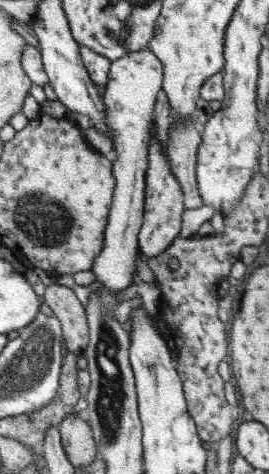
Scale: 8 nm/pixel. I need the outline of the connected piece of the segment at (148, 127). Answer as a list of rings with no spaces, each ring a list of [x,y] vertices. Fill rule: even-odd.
[[[150,48],[138,50],[137,52],[130,52],[123,56],[123,58],[118,58],[112,62],[112,66],[110,69],[110,78],[104,93],[104,99],[106,102],[107,112],[108,112],[108,125],[112,128],[113,134],[113,142],[115,142],[113,148],[115,152],[112,153],[112,158],[114,161],[114,175],[117,179],[117,186],[114,192],[114,206],[112,207],[112,213],[110,217],[109,224],[107,225],[106,230],[106,241],[103,252],[95,259],[94,268],[92,272],[94,273],[95,280],[100,282],[103,285],[103,289],[100,289],[100,299],[104,304],[103,313],[109,315],[112,319],[115,318],[115,308],[117,308],[117,304],[119,302],[115,301],[115,296],[113,292],[121,292],[121,290],[125,290],[125,288],[129,288],[133,282],[133,273],[135,273],[135,260],[137,260],[137,254],[140,254],[140,232],[144,223],[144,218],[146,217],[146,188],[147,188],[147,173],[150,170],[150,138],[153,134],[153,128],[155,126],[155,118],[156,118],[156,106],[158,102],[159,93],[162,92],[164,88],[164,65],[161,63],[161,60],[158,55],[154,53]]]

